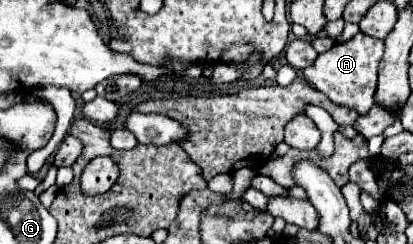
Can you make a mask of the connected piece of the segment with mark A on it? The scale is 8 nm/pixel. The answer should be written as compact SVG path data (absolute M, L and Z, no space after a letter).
M366 33L354 35L350 41L334 43L332 49L320 53L316 61L304 69L304 79L322 91L330 101L354 109L358 115L366 115L374 105L376 81L378 81L378 65L384 55L384 41L374 39Z

